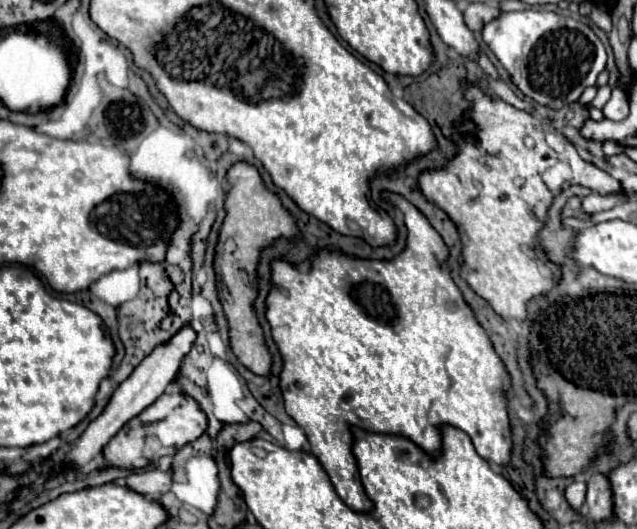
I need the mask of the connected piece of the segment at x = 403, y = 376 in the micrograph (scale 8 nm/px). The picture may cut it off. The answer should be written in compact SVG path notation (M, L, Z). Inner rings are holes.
M386 195L386 197L394 205L398 205L398 209L402 209L404 221L408 227L408 247L402 255L398 255L394 261L360 261L360 259L346 257L342 253L324 251L312 259L312 271L310 273L300 273L298 269L290 267L288 263L276 261L274 271L272 271L272 287L274 289L266 297L266 303L268 303L266 317L268 317L268 323L272 327L272 337L278 343L278 349L280 349L282 359L284 359L284 371L280 375L280 389L284 395L286 413L304 429L304 433L310 441L310 447L312 447L312 455L322 463L324 471L330 475L332 485L334 485L336 493L340 495L340 499L350 509L354 509L358 513L372 511L374 503L366 497L360 475L358 475L358 463L356 463L356 457L352 453L352 445L354 445L352 427L360 427L362 431L368 431L368 433L402 435L402 437L410 439L412 443L416 443L424 453L428 453L432 457L438 457L442 453L442 431L446 427L456 427L456 429L462 429L464 433L468 433L476 451L486 461L500 465L500 467L506 467L506 465L510 465L510 457L512 457L512 433L510 433L510 415L508 415L510 375L508 375L506 365L502 363L502 359L494 351L494 345L490 343L488 333L478 323L476 313L470 309L462 291L458 289L458 285L454 283L454 279L450 275L450 267L448 267L450 249L444 243L444 239L432 229L432 225L426 221L426 217L414 205L410 205L400 195Z

